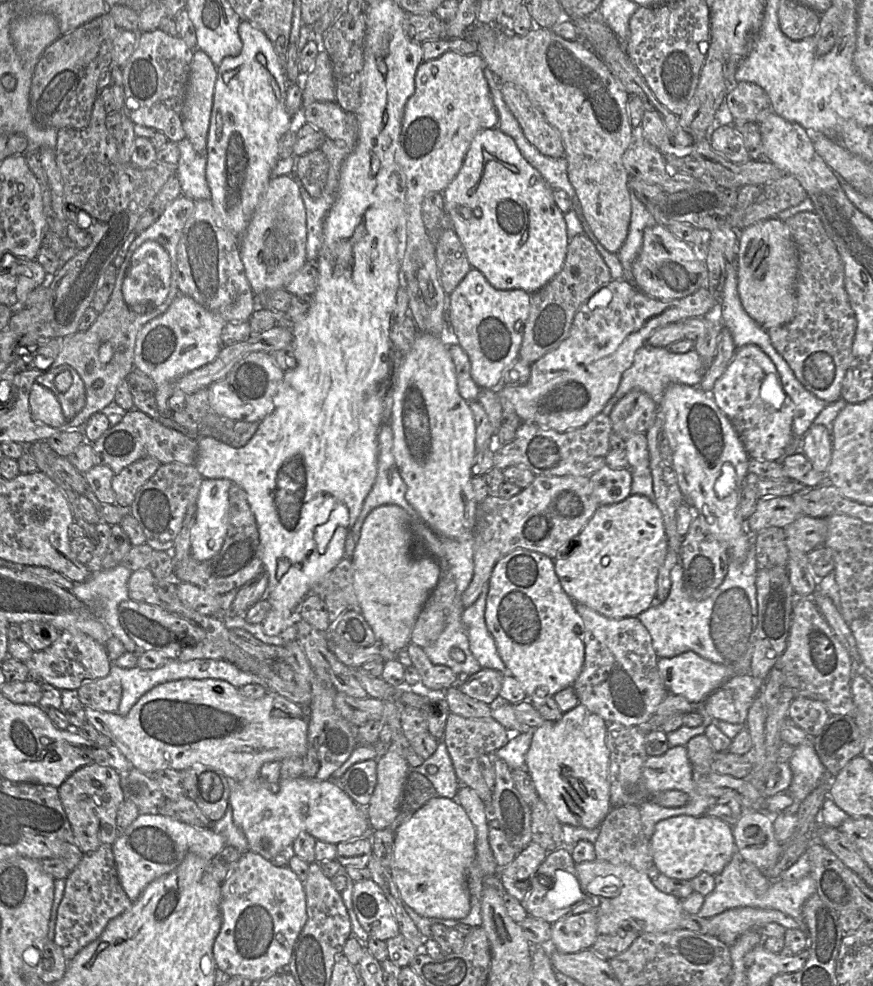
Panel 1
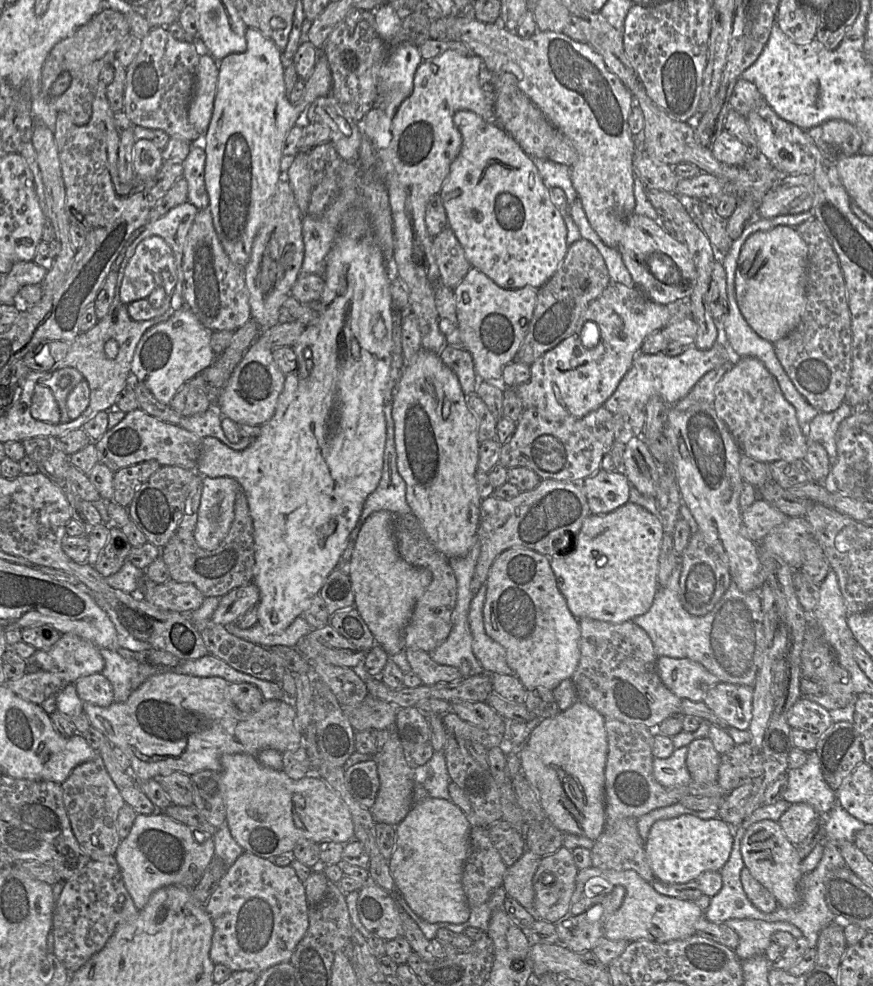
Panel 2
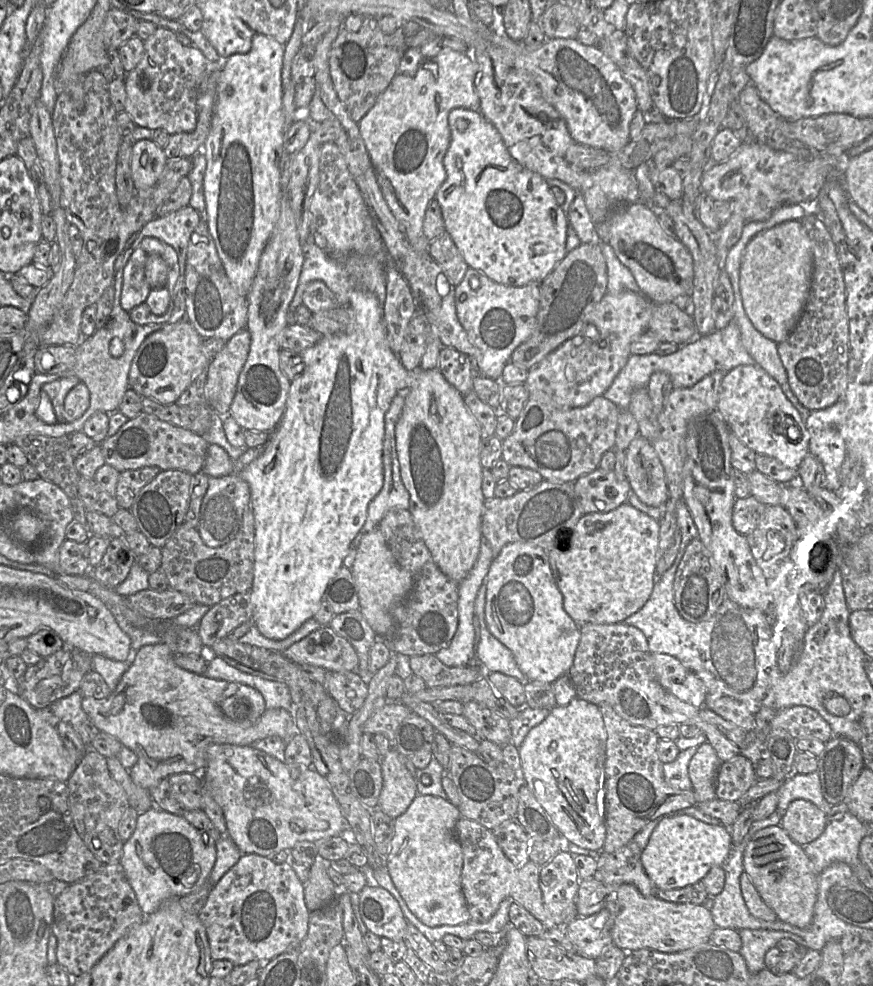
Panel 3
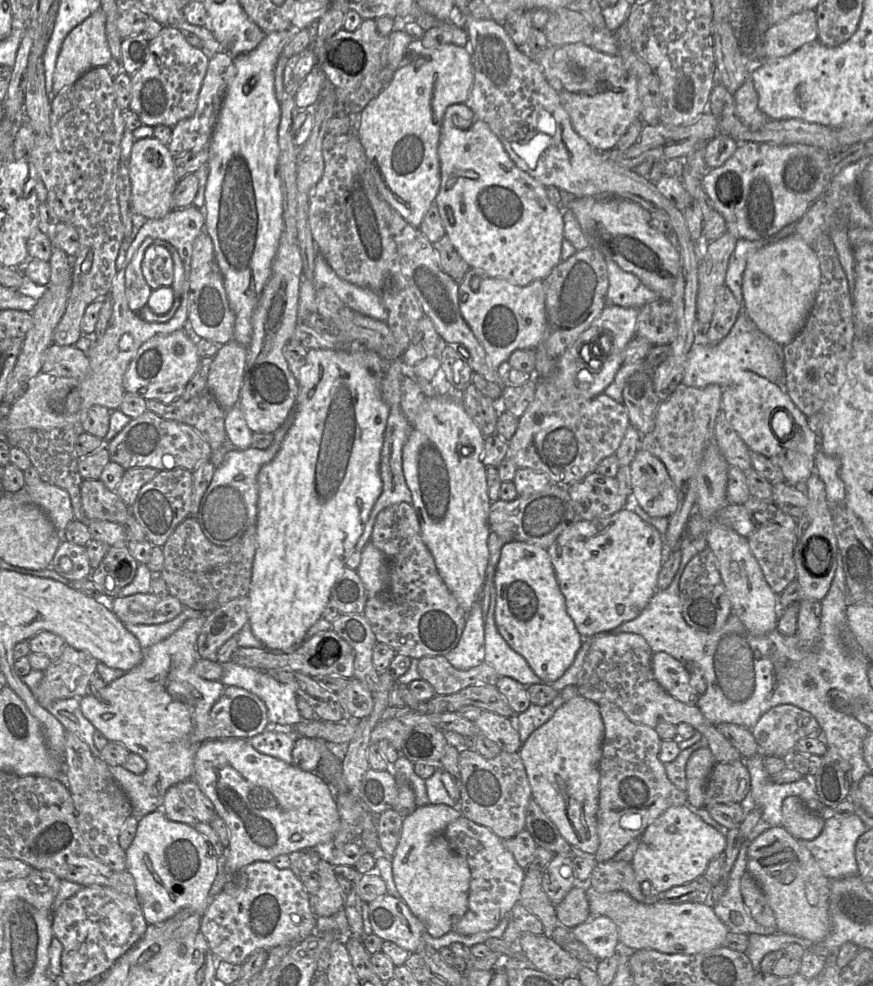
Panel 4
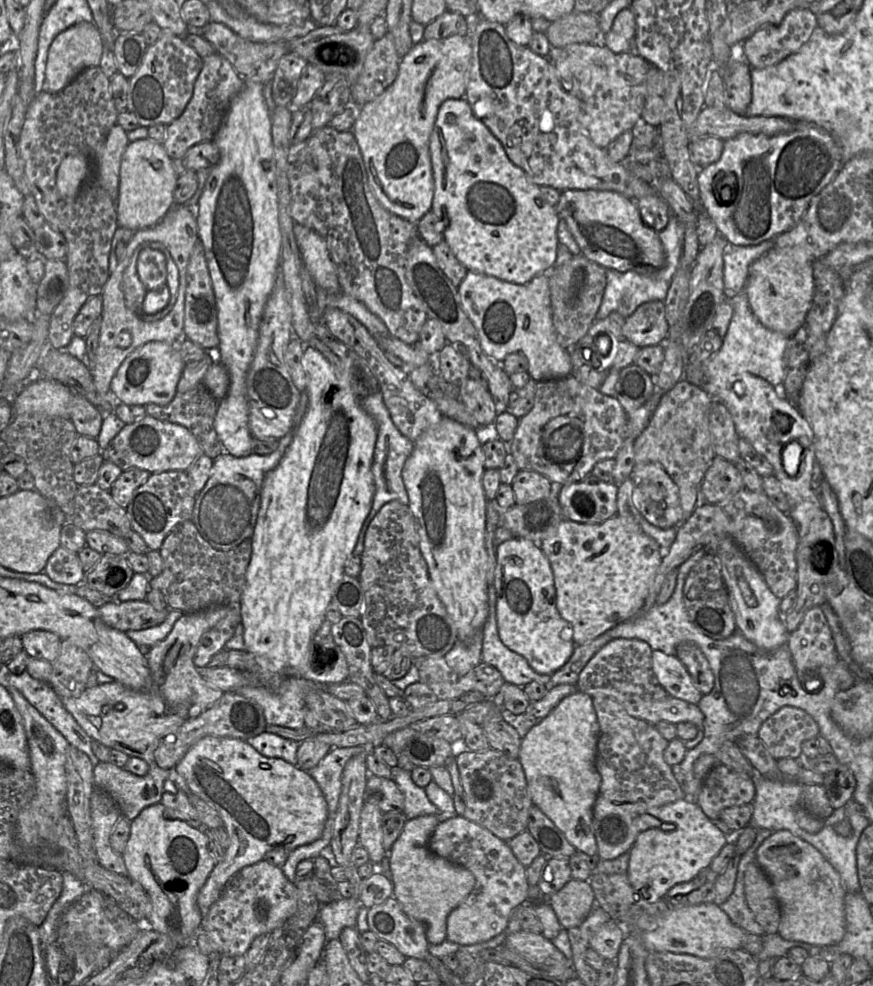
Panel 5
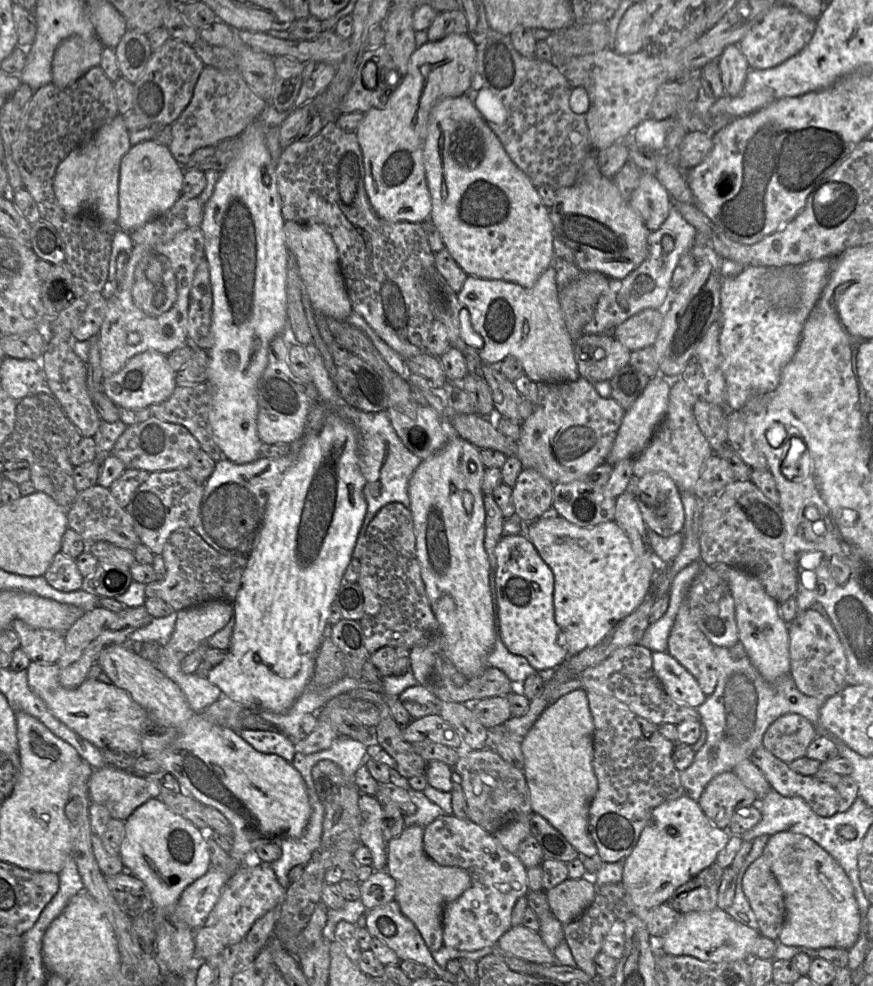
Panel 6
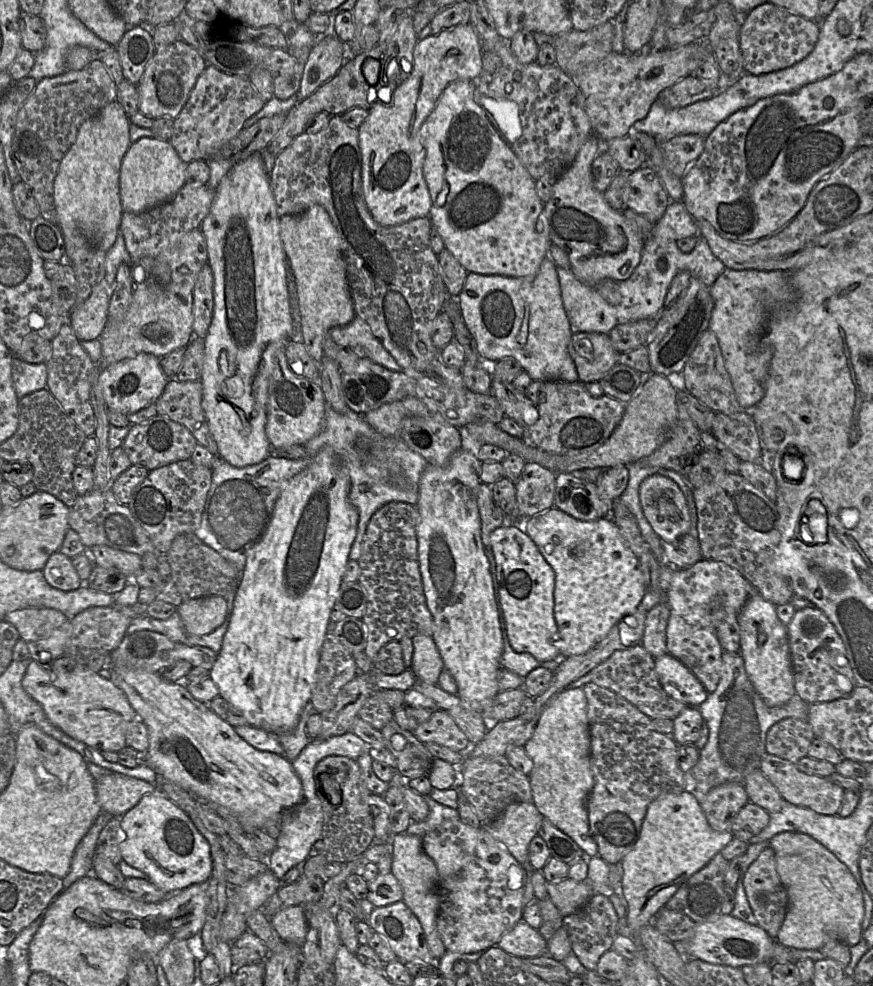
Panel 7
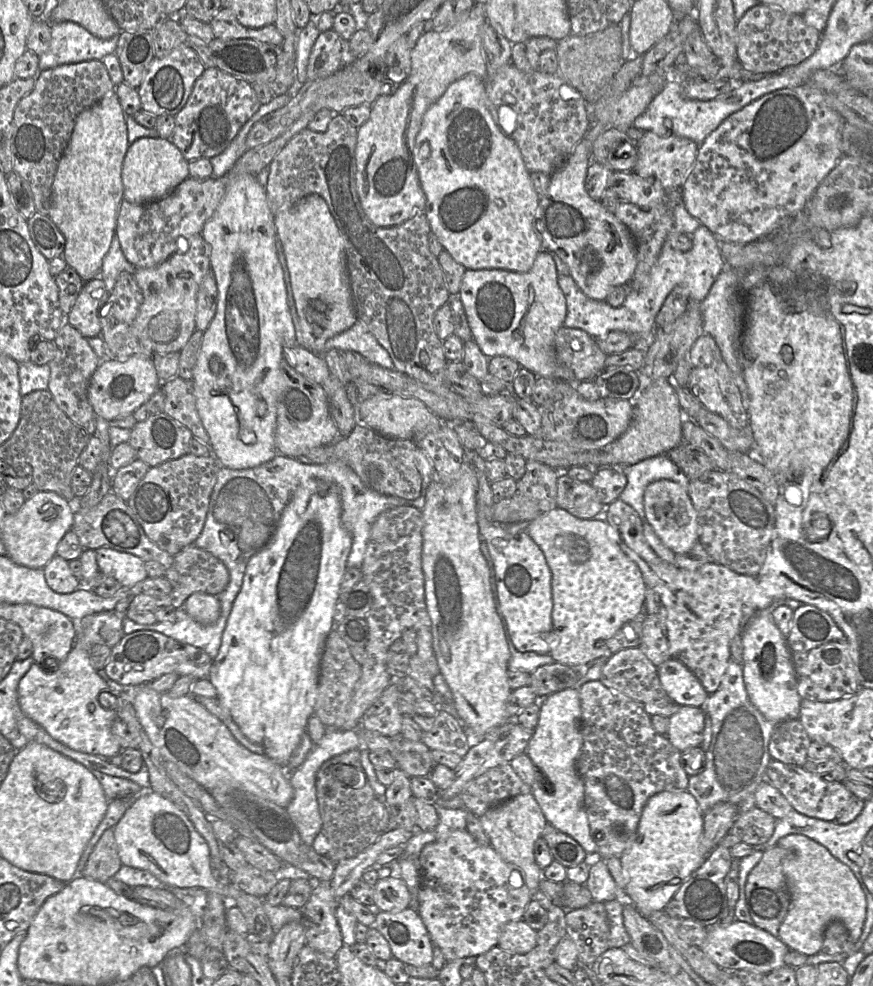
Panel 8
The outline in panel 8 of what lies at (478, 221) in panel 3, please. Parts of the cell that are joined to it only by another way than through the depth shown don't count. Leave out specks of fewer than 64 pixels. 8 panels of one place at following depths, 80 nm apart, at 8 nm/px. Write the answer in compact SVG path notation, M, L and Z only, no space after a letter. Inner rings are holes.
M473 73L461 77L451 83L444 94L427 109L420 130L415 137L413 159L417 167L420 185L426 197L424 214L430 224L430 230L437 237L444 250L447 251L456 262L469 270L503 269L513 272L527 272L532 268L538 253L544 250L539 235L534 231L534 220L540 196L533 188L530 172L526 169L517 144L510 136L502 131L492 117L490 102L486 94L485 78L481 78ZM423 142L429 143L430 151L429 156L425 159L421 158L419 154Z

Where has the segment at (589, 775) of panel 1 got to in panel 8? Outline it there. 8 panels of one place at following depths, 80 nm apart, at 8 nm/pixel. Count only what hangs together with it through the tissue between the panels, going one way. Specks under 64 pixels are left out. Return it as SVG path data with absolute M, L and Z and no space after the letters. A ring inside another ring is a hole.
M567 688L540 699L538 723L529 740L526 754L544 777L544 784L536 780L531 786L531 793L547 823L576 840L589 855L597 853L597 844L590 833L584 801L584 783L577 770L582 742L578 689Z

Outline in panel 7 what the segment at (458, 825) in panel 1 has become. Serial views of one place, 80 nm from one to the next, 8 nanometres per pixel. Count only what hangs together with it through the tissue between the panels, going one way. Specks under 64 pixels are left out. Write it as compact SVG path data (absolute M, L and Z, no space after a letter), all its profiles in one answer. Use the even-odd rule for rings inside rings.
M406 833L393 835L391 836L391 845L391 873L396 877L402 887L402 901L419 920L432 956L436 959L440 959L445 954L446 948L437 930L440 894L436 865L425 853L422 846L422 837Z

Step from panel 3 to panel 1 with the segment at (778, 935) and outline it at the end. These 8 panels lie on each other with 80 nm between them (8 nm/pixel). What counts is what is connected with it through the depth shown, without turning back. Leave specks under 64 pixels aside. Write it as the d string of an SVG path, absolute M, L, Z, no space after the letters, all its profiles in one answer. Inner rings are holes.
M755 907L728 909L709 920L715 927L715 937L729 947L744 932L758 930L766 923L775 922L786 929L803 928L792 917L779 910Z

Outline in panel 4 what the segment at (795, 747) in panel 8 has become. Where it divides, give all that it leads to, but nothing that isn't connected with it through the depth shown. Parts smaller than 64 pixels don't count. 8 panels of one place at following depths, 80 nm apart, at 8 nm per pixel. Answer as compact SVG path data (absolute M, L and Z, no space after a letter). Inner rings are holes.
M783 704L763 714L750 729L759 752L765 756L788 759L796 743L804 738L822 738L822 729L815 717L791 704Z

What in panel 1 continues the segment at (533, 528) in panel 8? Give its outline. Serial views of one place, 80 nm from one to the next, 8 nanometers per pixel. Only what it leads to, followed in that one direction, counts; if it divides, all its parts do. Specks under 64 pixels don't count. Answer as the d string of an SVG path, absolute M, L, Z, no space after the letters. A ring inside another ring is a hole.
M631 494L624 501L598 506L570 550L554 560L554 570L563 590L577 604L583 604L611 619L637 617L654 604L660 567L668 551L662 514L646 496Z

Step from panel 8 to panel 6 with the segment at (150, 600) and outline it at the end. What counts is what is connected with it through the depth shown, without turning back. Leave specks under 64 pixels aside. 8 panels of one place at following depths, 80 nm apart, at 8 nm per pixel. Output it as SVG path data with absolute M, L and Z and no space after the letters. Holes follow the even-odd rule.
M183 527L178 528L177 530L173 531L169 538L167 539L164 549L162 552L162 556L165 561L165 568L166 568L166 574L163 579L158 579L156 581L153 581L146 585L145 588L145 596L147 598L156 597L164 600L167 604L169 604L170 607L172 607L176 611L180 611L182 609L198 606L201 604L204 604L206 602L212 601L212 600L224 600L229 603L234 603L237 594L240 590L240 587L242 585L242 576L245 571L245 568L247 566L248 562L248 555L224 555L220 552L216 551L213 547L211 547L204 539L194 530L192 527Z

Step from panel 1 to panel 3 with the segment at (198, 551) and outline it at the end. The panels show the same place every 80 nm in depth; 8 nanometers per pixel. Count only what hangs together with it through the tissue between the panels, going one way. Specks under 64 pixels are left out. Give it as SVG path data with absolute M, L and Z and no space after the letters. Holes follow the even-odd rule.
M238 471L229 475L210 477L197 524L203 542L209 547L219 547L231 541L240 529L244 510L250 505L250 500L249 485L241 478Z

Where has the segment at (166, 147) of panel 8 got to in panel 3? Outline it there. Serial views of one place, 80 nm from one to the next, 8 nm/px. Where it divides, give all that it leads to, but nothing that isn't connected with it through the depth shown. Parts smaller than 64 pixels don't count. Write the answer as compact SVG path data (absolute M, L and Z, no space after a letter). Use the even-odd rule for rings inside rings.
M142 139L134 143L131 172L136 190L146 190L159 180L168 159L164 148L153 140Z

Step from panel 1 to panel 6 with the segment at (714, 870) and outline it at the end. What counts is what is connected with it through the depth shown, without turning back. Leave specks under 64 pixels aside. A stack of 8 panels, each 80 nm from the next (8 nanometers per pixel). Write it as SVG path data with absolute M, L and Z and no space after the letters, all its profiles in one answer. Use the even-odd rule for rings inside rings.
M684 794L666 801L652 809L649 824L625 858L622 884L638 906L652 908L666 903L679 886L716 861L729 839L730 833L713 825L697 801ZM668 827L674 827L675 834L669 834Z

